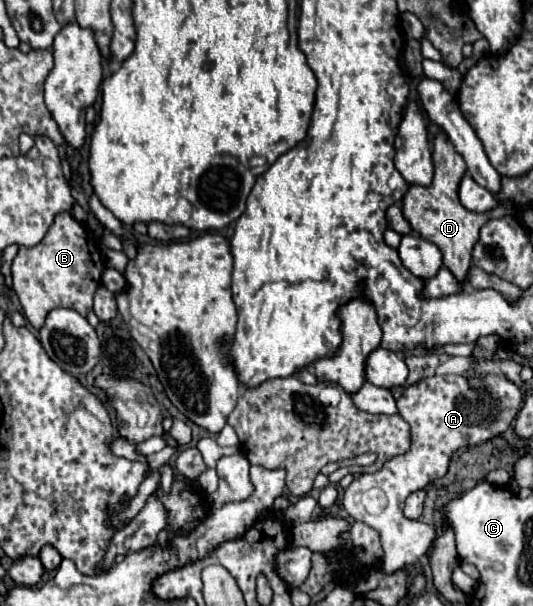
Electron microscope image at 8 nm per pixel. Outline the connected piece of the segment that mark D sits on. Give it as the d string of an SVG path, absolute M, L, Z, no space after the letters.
M443 130L435 136L435 142L433 142L433 166L435 166L435 176L429 186L417 186L417 184L409 186L409 190L403 198L403 212L405 212L405 218L409 220L413 232L417 232L425 240L433 242L441 250L443 264L453 272L453 276L457 280L465 280L469 266L471 266L471 250L473 250L475 242L479 240L481 226L489 218L513 214L513 208L507 204L501 204L487 214L475 214L475 212L469 212L463 208L463 204L459 202L459 184L467 170L467 164L465 164L463 156L455 152L453 144L449 142L449 138Z

